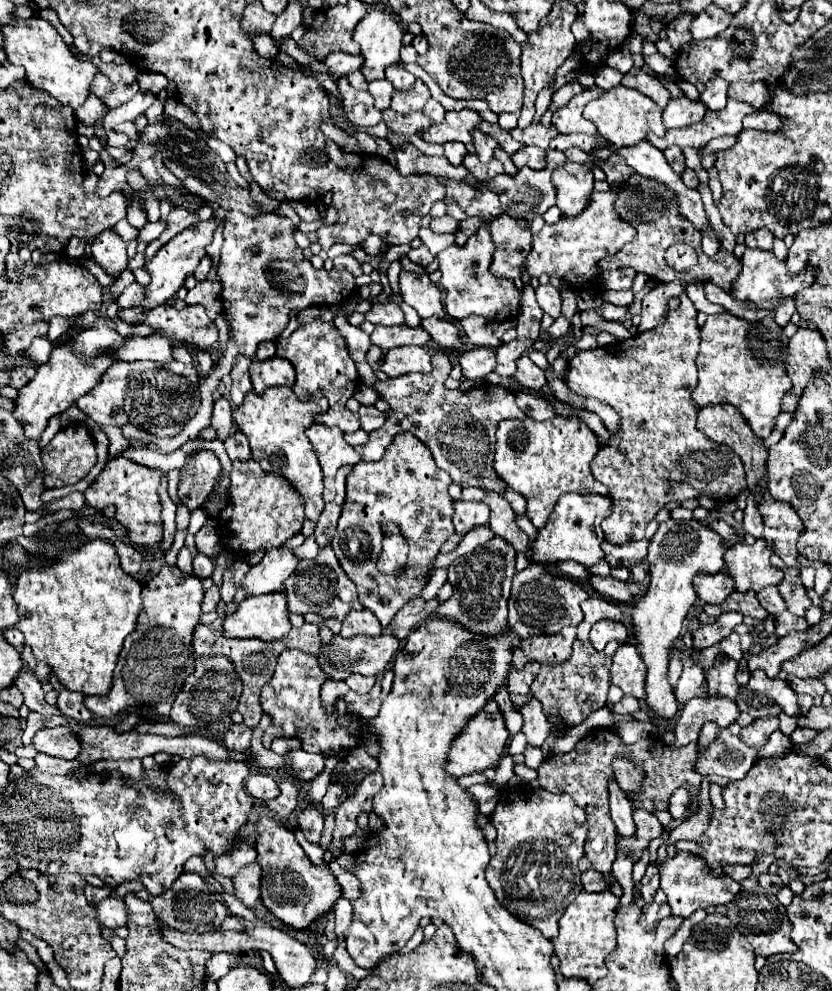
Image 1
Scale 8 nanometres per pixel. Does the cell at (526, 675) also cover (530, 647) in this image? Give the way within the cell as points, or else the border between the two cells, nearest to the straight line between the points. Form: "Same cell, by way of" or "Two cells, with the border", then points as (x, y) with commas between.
Two cells, with the border (512, 669), (524, 668), (525, 664), (534, 661), (540, 663), (540, 665)

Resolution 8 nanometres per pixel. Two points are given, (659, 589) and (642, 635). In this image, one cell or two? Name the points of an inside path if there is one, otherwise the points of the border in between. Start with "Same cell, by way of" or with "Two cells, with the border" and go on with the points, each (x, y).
Same cell, by way of (650, 629)

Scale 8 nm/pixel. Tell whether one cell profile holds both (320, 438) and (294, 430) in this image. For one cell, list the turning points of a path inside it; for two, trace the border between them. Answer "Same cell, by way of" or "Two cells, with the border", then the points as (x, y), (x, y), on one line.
Two cells, with the border (315, 422), (308, 428), (305, 428), (305, 436), (310, 440), (322, 470), (324, 482), (323, 500), (326, 503)

